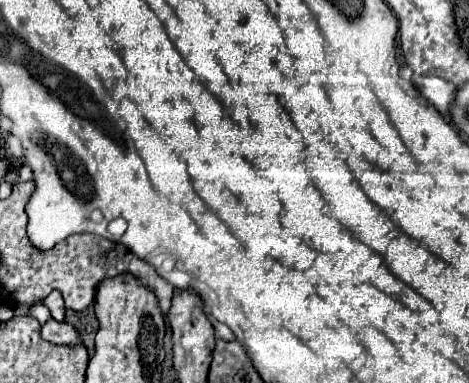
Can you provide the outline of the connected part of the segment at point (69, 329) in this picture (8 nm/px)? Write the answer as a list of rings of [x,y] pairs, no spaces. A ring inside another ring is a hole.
[[[53,318],[41,326],[41,336],[53,344],[61,346],[77,346],[83,344],[79,332],[67,322],[55,322]]]

